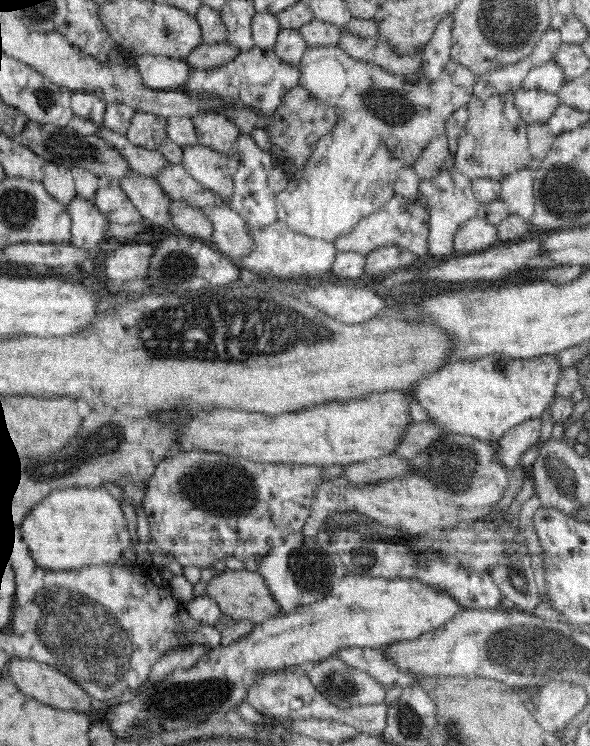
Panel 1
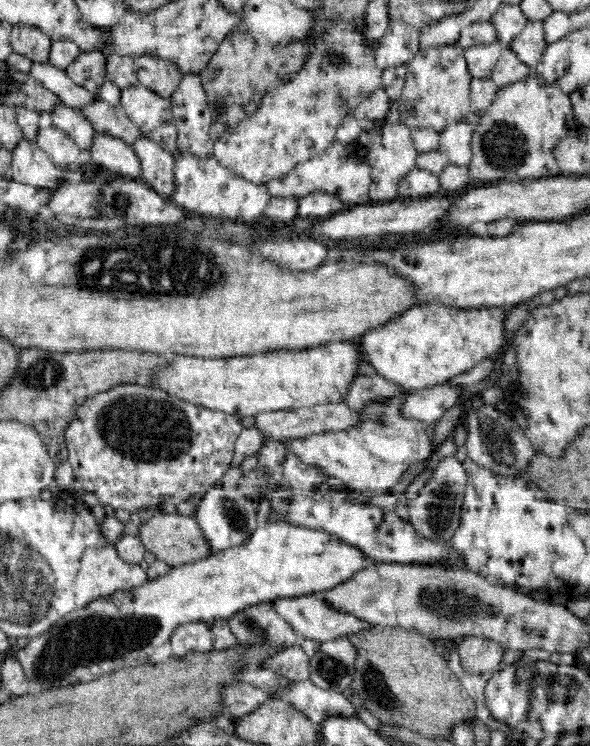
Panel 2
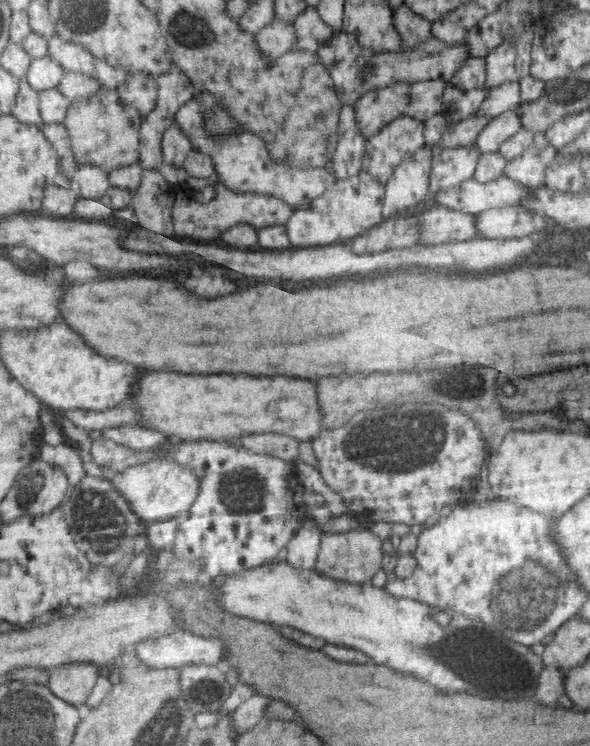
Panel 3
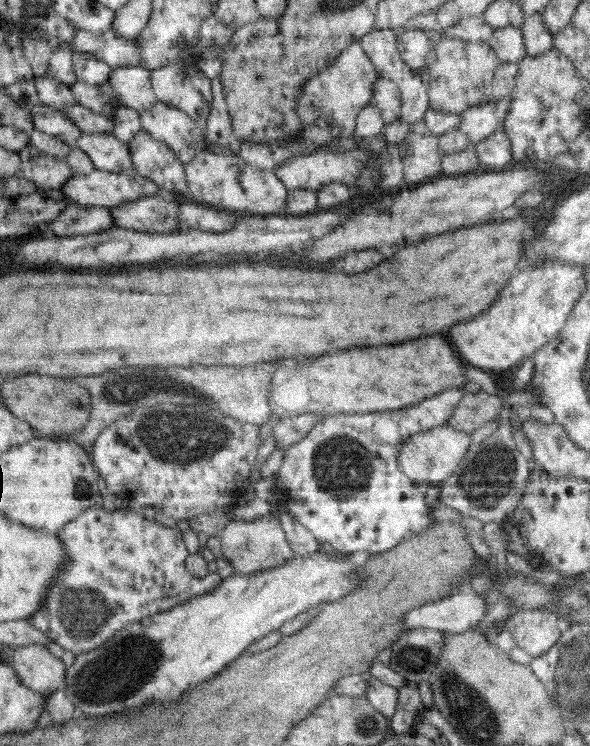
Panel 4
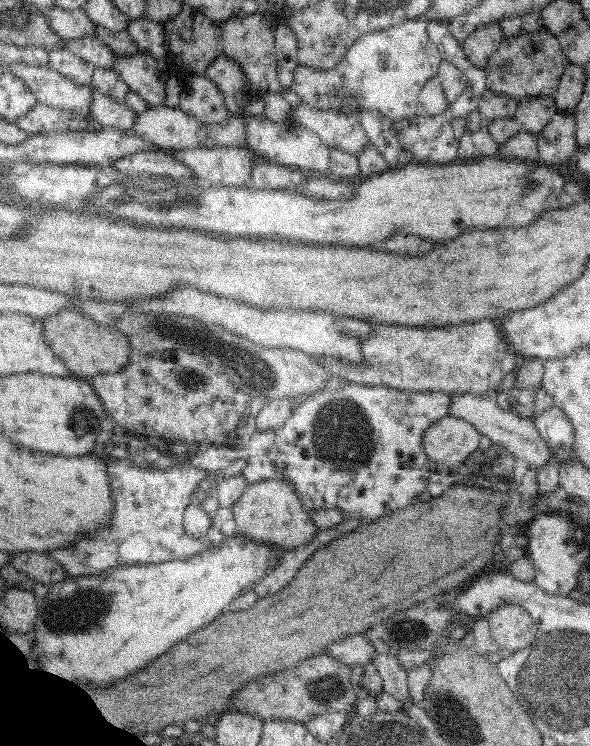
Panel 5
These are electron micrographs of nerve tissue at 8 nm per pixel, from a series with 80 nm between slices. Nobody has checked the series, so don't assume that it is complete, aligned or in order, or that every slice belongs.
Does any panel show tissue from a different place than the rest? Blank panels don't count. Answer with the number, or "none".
none

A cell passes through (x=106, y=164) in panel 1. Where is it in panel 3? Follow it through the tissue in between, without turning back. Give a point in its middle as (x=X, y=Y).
(x=578, y=92)

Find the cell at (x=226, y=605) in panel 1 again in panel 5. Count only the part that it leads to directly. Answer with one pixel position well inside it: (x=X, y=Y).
(x=268, y=512)

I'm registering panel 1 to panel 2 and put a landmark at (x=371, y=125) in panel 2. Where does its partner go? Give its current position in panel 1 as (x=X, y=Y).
(x=431, y=175)

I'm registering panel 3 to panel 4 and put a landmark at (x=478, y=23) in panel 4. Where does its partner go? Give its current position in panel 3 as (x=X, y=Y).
(x=77, y=81)

